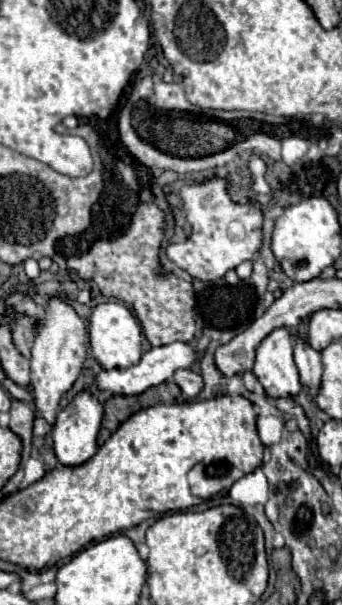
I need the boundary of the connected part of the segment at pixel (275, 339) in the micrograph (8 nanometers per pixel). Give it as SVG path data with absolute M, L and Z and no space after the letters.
M276 328L260 342L252 372L272 398L296 396L300 392L302 384L292 358L292 336L288 328Z

